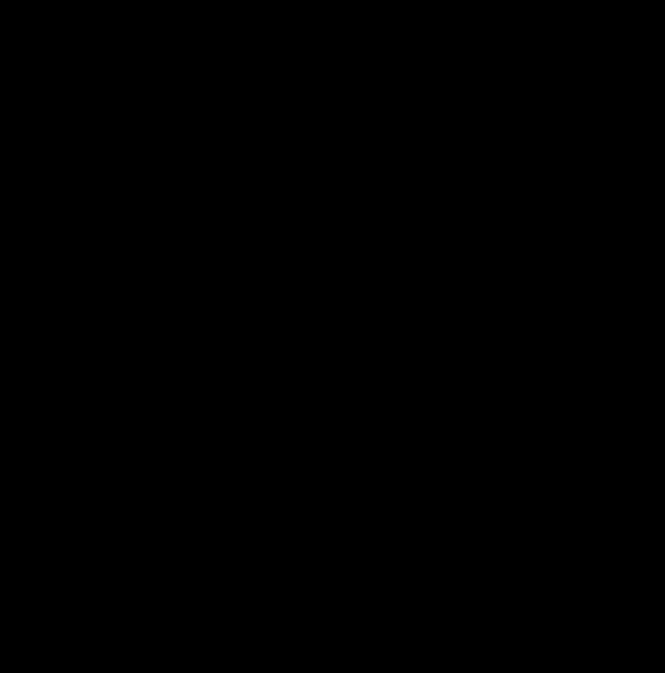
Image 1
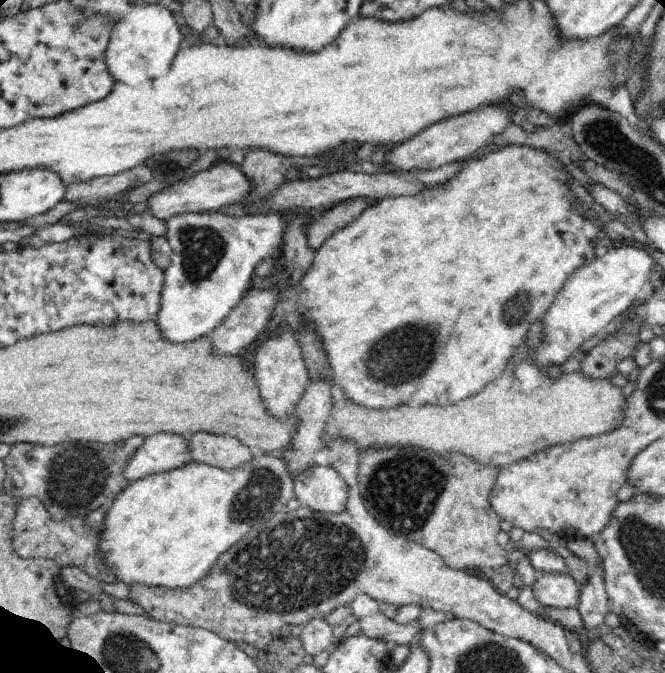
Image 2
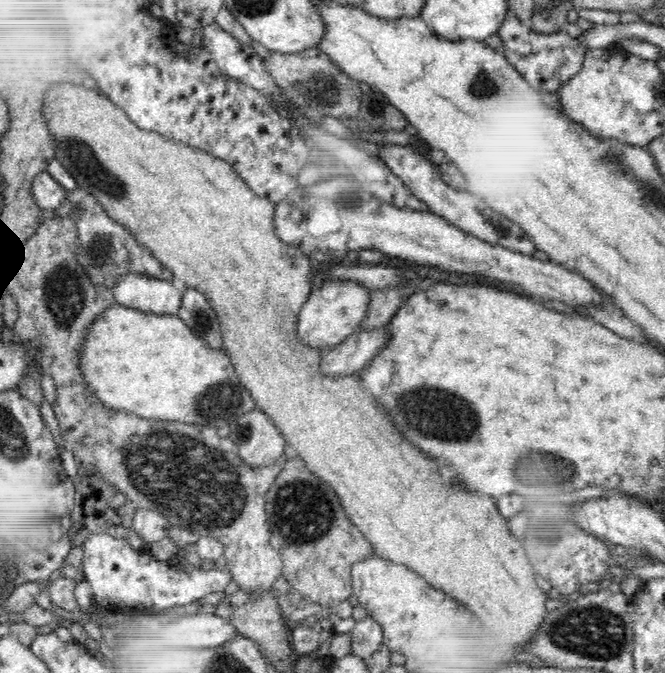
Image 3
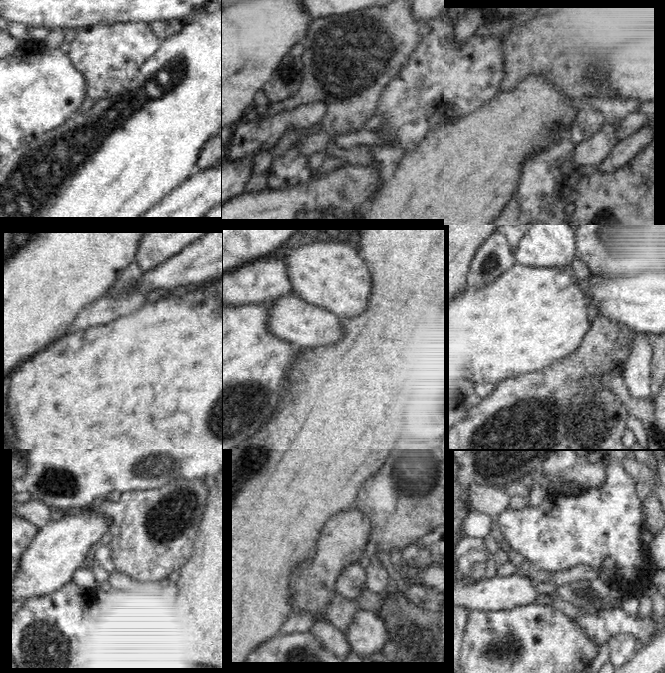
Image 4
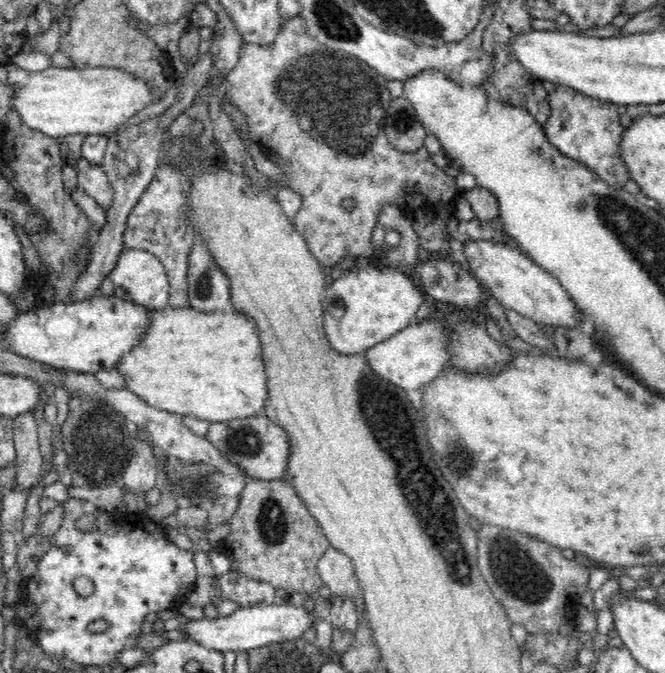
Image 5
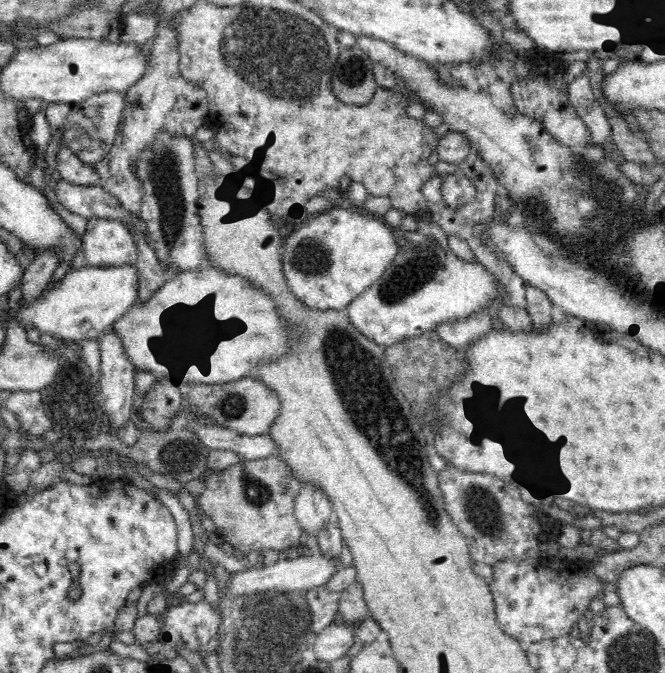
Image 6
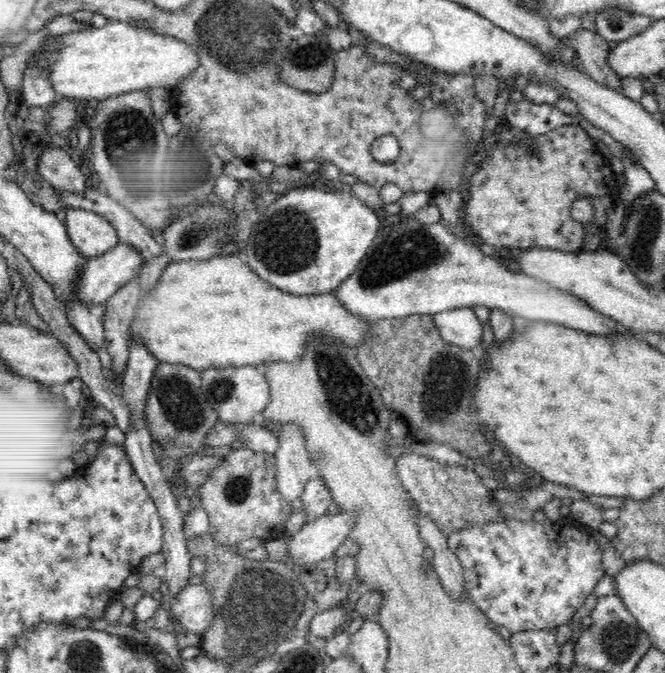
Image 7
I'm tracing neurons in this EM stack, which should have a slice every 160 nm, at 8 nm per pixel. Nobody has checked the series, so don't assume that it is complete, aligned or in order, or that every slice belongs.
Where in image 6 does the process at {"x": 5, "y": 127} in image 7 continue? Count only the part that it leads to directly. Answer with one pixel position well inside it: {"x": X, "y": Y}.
{"x": 4, "y": 126}

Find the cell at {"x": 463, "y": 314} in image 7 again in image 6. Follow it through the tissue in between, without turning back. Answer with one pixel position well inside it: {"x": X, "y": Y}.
{"x": 458, "y": 334}

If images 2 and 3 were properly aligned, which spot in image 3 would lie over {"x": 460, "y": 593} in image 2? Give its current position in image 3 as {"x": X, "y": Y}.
{"x": 270, "y": 618}

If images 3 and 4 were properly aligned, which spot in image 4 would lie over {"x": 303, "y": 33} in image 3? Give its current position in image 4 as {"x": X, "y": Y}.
{"x": 352, "y": 1}

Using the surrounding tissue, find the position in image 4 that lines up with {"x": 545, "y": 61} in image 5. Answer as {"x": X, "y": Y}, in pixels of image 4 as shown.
{"x": 148, "y": 0}

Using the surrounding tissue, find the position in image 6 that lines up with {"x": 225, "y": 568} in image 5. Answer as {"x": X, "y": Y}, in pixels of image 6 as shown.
{"x": 203, "y": 534}

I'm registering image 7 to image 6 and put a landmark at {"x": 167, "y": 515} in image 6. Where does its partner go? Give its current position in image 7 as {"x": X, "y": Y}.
{"x": 145, "y": 507}

